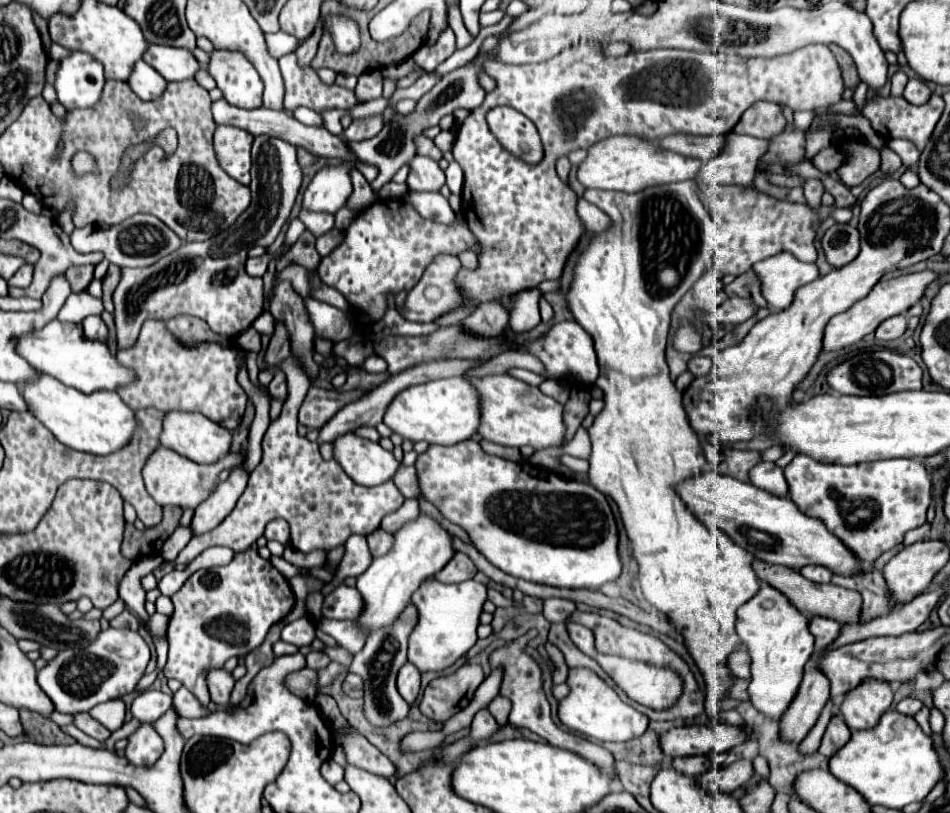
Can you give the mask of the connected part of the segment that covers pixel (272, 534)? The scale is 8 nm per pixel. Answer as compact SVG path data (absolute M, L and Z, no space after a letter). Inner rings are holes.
M274 519L266 525L266 533L264 537L268 541L278 541L282 545L288 545L290 541L290 529L288 529L288 523L284 519Z

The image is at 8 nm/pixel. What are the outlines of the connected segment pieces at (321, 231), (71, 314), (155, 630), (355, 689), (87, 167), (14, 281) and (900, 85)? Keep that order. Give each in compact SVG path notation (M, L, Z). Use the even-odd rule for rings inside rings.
M300 211L300 221L306 229L318 239L326 235L334 227L334 215L330 213L314 213L314 211Z
M72 293L66 299L66 305L60 309L58 319L68 323L82 323L88 315L100 315L104 311L102 299L88 293Z
M154 613L150 619L150 631L152 635L166 635L166 615Z
M348 673L344 681L344 693L350 697L362 697L364 695L364 681L360 681L360 675Z
M80 151L80 153L76 153L74 155L74 159L72 159L72 167L74 167L74 171L78 171L78 173L86 173L86 171L92 171L94 169L94 159L92 159L92 155L88 155L88 153L84 153L84 151Z
M22 265L10 279L8 279L8 285L10 287L22 287L22 289L26 289L28 285L30 285L30 281L32 281L32 265Z
M898 71L890 79L891 93L893 96L900 97L903 95L904 88L908 82L908 76L903 71Z

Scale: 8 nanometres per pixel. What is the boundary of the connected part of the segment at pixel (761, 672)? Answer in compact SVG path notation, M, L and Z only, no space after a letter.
M766 581L760 583L760 591L756 593L756 597L746 601L738 609L736 633L748 647L748 653L752 657L752 681L748 687L750 701L758 711L776 721L794 699L802 681L804 665L814 653L814 637L808 625L810 619Z

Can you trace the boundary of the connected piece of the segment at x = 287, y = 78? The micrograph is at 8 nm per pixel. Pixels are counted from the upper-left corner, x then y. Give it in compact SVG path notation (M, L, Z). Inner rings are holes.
M296 53L280 57L280 71L286 87L286 109L310 107L316 113L324 113L328 109L354 109L360 103L354 91L336 83L326 85L312 67L300 67Z

